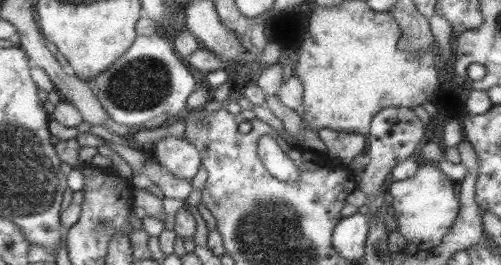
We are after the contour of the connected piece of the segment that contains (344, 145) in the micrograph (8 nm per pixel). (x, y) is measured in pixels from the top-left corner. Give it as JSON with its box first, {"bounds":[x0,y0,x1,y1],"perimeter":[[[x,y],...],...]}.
{"bounds":[317,128,366,168],"perimeter":[[[330,128],[320,129],[317,134],[327,146],[326,153],[341,160],[348,168],[354,158],[362,155],[366,148],[366,136],[362,134],[338,132]]]}

